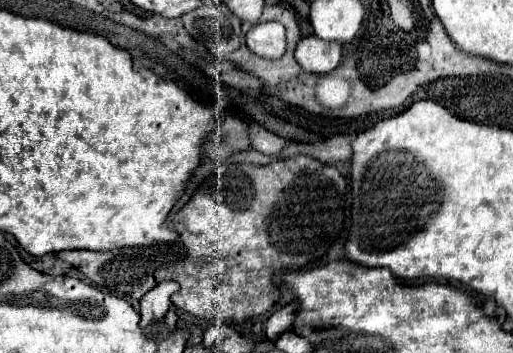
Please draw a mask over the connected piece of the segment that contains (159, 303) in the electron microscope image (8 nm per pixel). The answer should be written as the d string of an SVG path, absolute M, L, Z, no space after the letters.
M165 281L165 283L157 285L155 289L151 289L151 293L147 293L147 295L141 299L141 309L139 309L141 323L139 323L139 325L141 325L143 329L153 325L155 331L159 331L157 325L159 325L159 321L167 315L169 307L171 307L169 297L171 297L177 289L179 289L177 283Z

